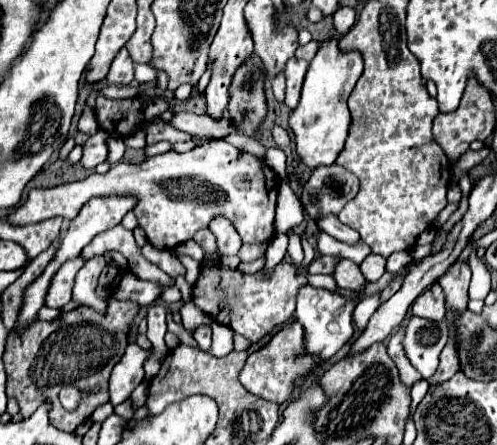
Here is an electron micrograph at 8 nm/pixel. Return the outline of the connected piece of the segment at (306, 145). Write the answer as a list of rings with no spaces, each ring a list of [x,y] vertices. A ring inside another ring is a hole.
[[[337,38],[323,42],[317,56],[311,60],[303,82],[301,102],[289,116],[289,126],[297,142],[297,154],[301,162],[311,170],[321,164],[333,164],[337,160],[337,154],[343,150],[351,122],[347,98],[363,72],[361,54],[359,52],[343,54],[341,50],[337,50],[337,42],[339,42]]]

